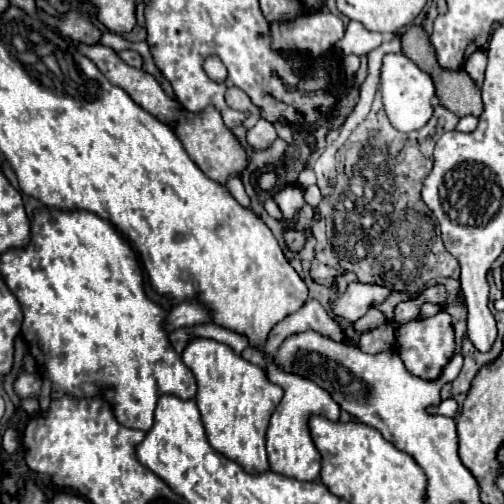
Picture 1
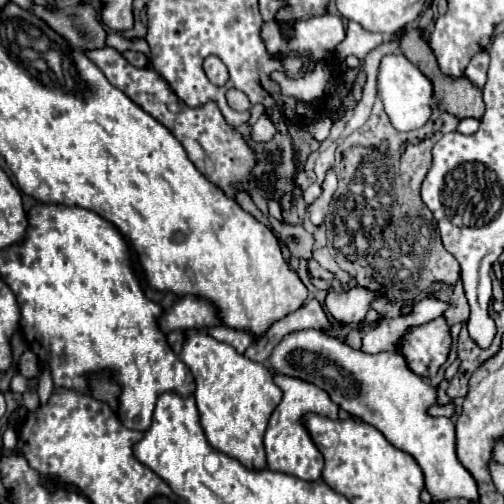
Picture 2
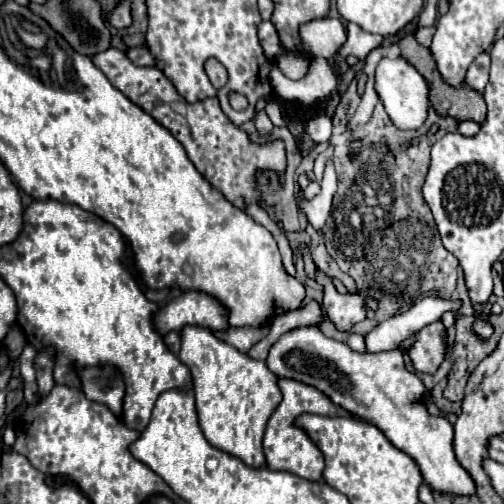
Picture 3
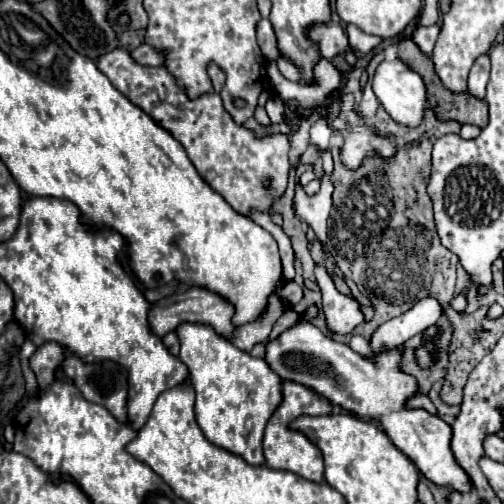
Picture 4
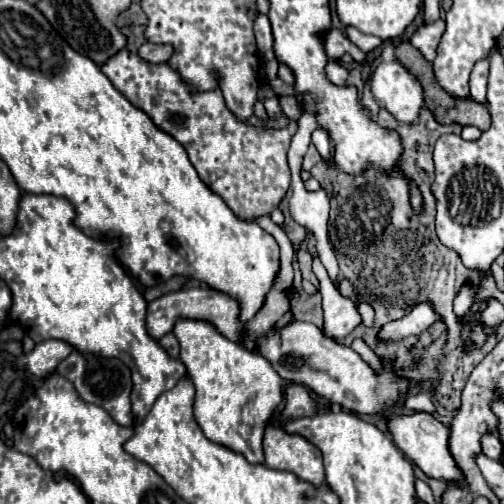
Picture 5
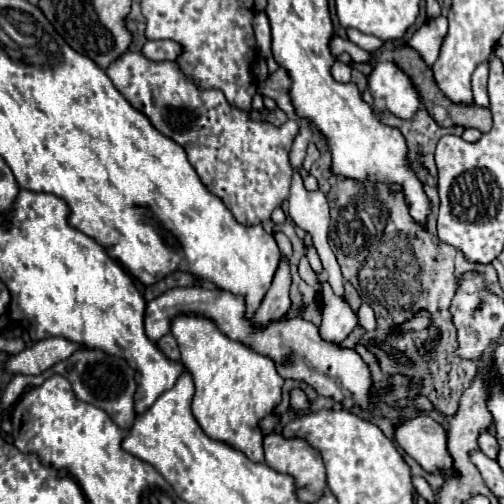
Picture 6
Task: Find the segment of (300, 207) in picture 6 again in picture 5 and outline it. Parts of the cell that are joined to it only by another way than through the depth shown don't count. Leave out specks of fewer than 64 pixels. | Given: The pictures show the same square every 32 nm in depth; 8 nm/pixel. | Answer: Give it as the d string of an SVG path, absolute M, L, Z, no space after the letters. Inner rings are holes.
M292 170L292 198L290 198L290 216L312 232L318 248L320 262L324 264L334 288L338 288L342 274L338 270L336 256L328 242L328 212L330 200L324 192L308 192L300 180L300 170Z

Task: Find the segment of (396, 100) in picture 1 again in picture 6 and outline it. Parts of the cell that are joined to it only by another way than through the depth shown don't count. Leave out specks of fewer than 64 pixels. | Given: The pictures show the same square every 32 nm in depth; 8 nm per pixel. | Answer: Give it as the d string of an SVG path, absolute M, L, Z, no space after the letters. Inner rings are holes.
M378 62L368 74L368 88L376 108L382 106L398 118L410 120L420 108L416 86L394 62Z

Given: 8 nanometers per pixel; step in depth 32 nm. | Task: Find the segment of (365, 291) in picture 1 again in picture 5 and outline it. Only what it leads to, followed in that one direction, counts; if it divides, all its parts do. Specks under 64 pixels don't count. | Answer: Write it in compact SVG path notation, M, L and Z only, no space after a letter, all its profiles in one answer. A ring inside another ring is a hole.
M312 256L312 270L320 280L320 294L324 308L322 332L332 340L340 340L348 336L362 322L362 318L356 306L332 286L332 280L326 276L326 268L318 260L318 256Z

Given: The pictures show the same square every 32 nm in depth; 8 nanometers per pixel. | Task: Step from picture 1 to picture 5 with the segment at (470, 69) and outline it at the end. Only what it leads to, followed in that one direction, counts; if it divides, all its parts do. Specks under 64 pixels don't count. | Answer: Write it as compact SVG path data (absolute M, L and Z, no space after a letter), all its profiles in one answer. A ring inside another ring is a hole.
M480 60L470 76L470 92L478 104L486 104L486 82L488 82L488 60Z

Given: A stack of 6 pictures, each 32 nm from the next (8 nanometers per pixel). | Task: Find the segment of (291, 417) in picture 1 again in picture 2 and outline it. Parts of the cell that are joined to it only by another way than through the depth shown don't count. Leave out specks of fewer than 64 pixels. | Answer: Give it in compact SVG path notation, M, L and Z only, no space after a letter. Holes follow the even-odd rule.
M274 374L274 382L284 392L284 398L276 406L276 410L272 412L270 422L268 422L268 430L264 434L264 450L266 450L268 470L292 474L292 476L302 478L302 480L318 480L322 474L322 468L324 468L324 458L322 458L320 450L314 446L314 442L310 440L300 418L308 412L336 418L338 406L330 400L330 396L324 390L320 390L314 384L308 384L308 382L302 382L298 378L290 378L290 376L280 376L280 374Z

